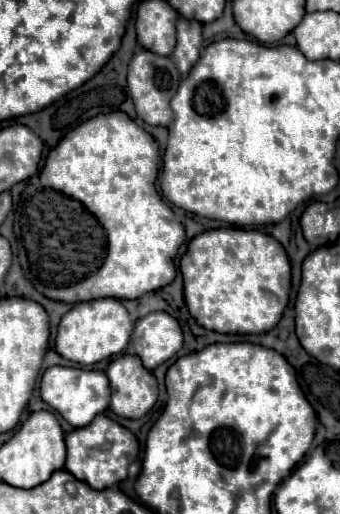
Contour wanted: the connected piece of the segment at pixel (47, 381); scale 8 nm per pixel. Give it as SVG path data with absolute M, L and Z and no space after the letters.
M53 366L45 370L41 378L41 398L55 410L59 412L73 428L83 428L91 424L91 420L105 412L111 400L109 386L107 386L107 376L105 372L97 370L81 370L81 368L65 368L65 366Z

